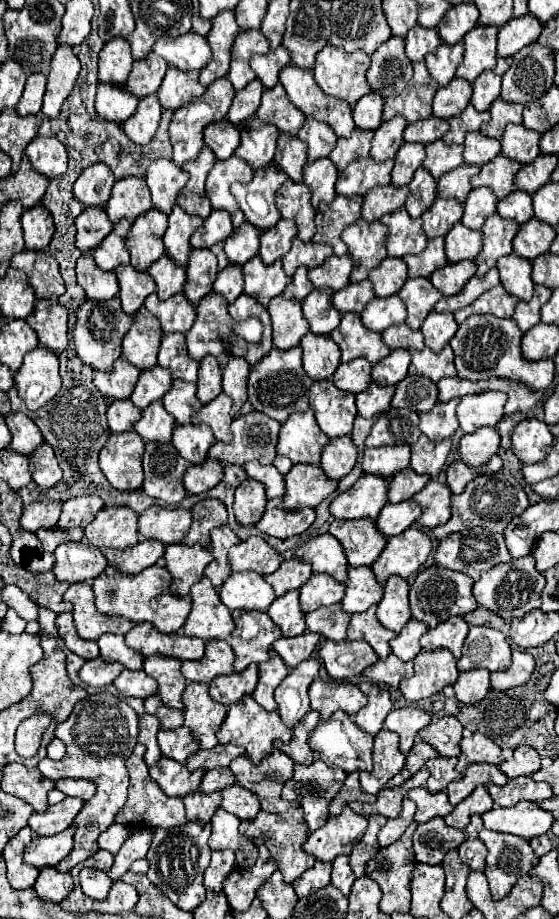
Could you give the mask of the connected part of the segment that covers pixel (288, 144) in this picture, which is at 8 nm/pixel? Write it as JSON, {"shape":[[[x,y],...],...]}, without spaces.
{"shape":[[[280,135],[276,165],[280,165],[294,183],[302,181],[302,169],[306,165],[306,145],[298,137]]]}

